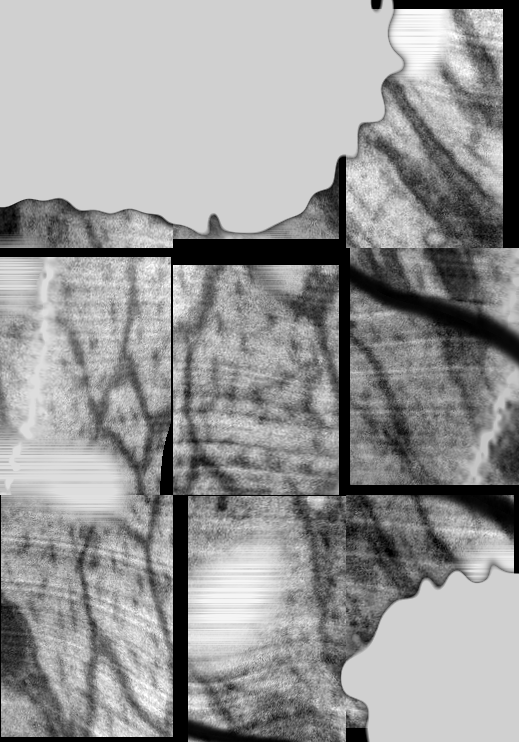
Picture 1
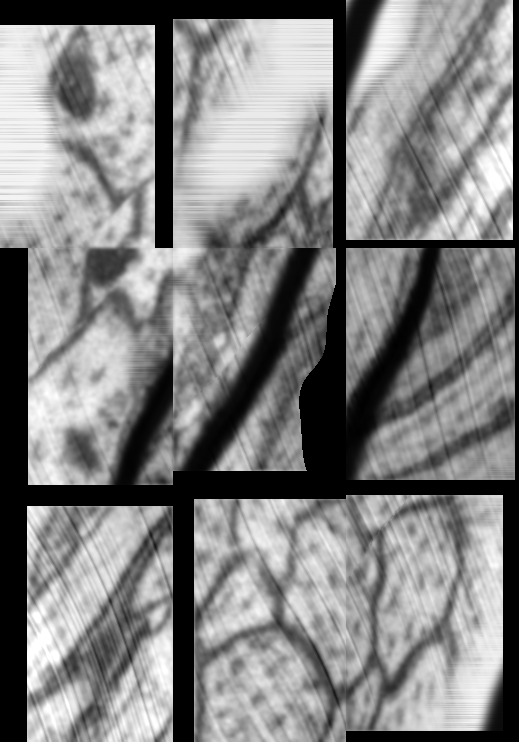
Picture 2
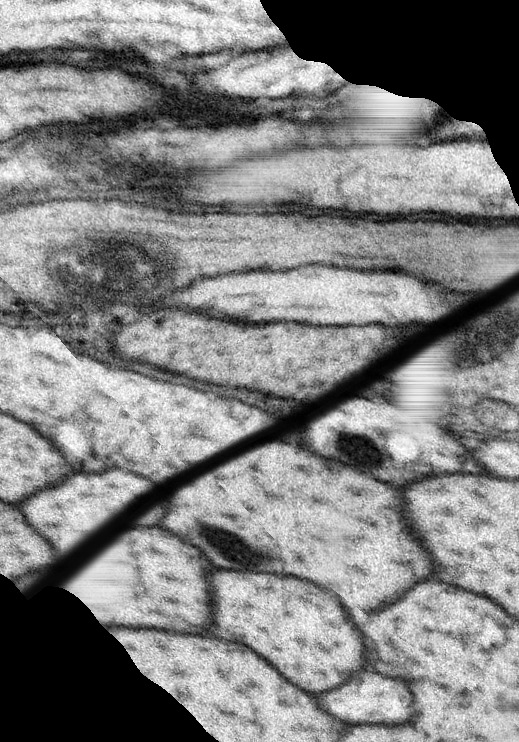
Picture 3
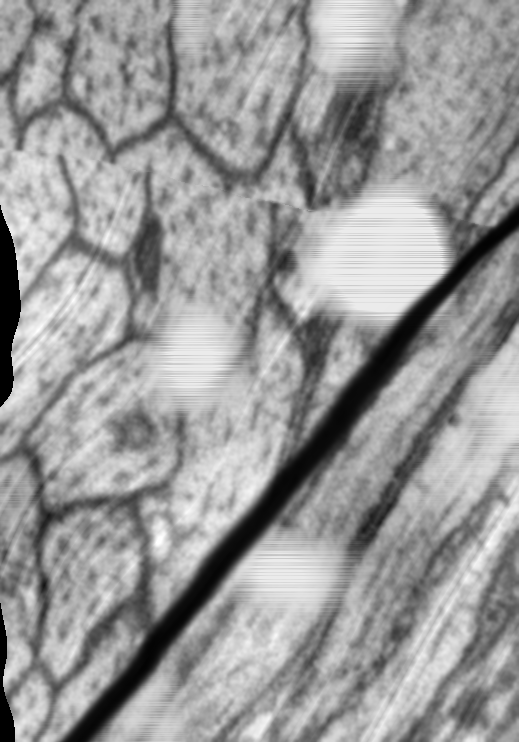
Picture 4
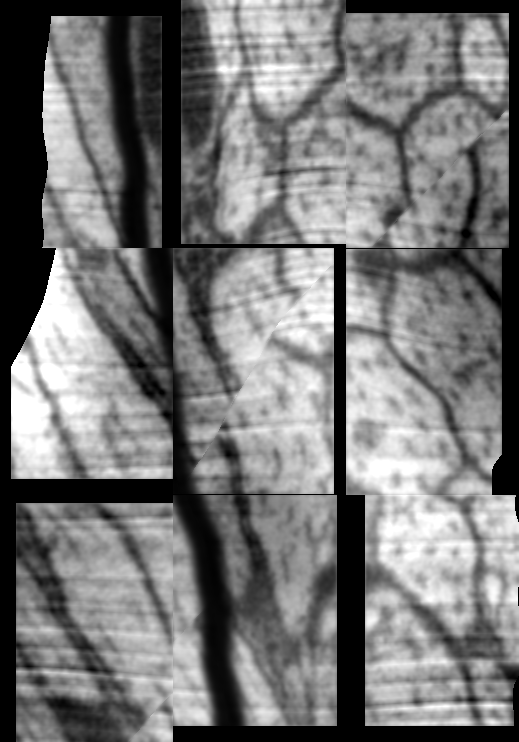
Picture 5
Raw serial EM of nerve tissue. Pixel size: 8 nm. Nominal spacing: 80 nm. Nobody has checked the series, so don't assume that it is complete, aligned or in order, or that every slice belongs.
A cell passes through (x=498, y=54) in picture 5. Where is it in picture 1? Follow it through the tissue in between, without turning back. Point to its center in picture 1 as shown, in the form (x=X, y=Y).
(x=121, y=408)

